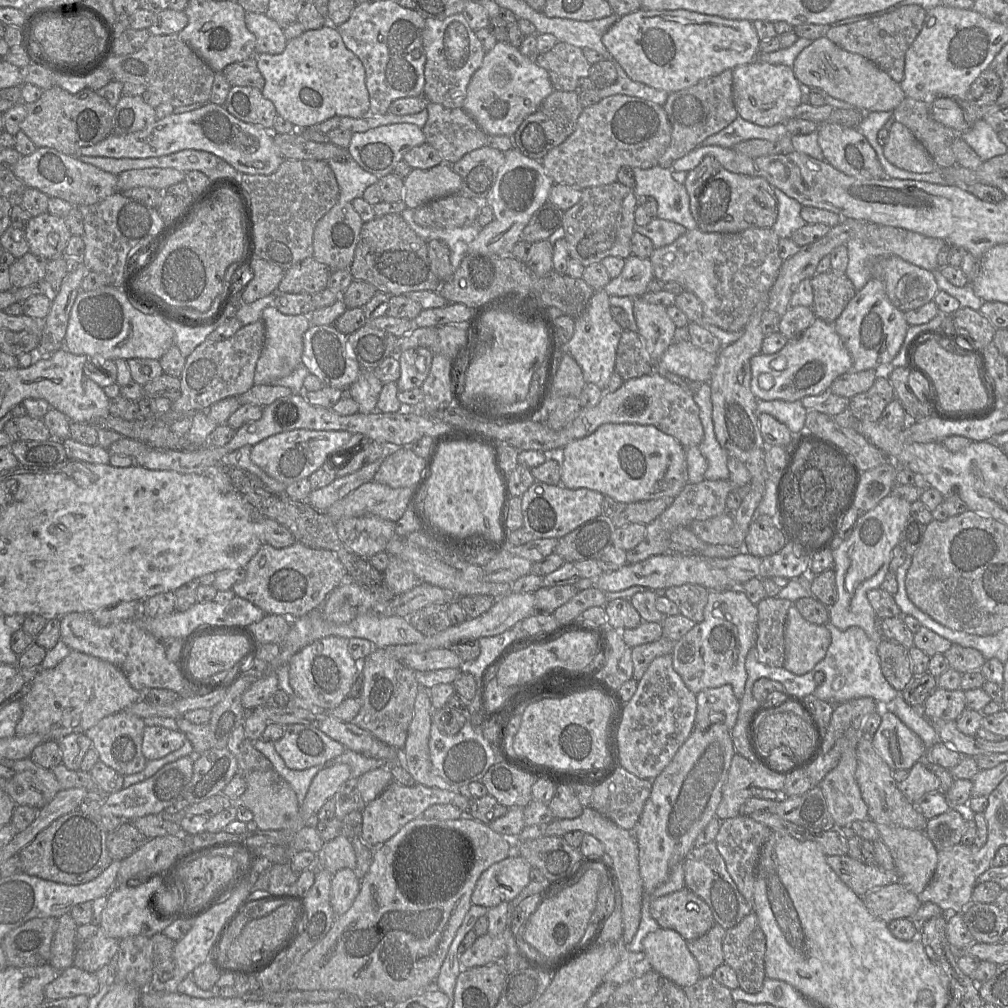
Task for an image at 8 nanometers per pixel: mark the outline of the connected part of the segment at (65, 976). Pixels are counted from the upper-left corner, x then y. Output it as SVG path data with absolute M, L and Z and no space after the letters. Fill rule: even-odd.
M74 965L59 973L57 978L44 990L47 1000L70 998L77 995L91 997L100 991L100 983L95 973L87 972Z

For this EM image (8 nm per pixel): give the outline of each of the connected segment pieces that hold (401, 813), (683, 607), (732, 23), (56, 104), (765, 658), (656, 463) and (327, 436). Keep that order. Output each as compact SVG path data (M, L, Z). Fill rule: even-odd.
M392 782L376 799L367 803L361 812L362 829L360 838L371 846L380 846L408 822L423 817L424 811L435 804L454 805L461 810L461 818L472 819L469 815L470 798L472 797L468 797L457 790L442 790L421 784L408 787Z
M682 584L665 589L663 595L678 606L680 615L698 623L703 620L709 592L701 585Z
M638 9L619 17L601 40L633 81L667 93L689 88L724 70L751 63L759 54L760 43L750 20L723 18L684 9Z
M52 86L44 90L37 101L26 104L26 110L20 130L38 148L53 148L72 157L78 158L82 147L97 144L113 133L115 107L91 89L70 93L59 86Z
M769 596L756 604L758 612L754 648L759 662L770 667L783 667L784 631L792 605L790 600Z
M607 423L599 426L589 436L570 442L563 449L556 449L556 450L544 451L544 452L546 453L547 459L554 459L561 466L561 478L560 478L560 484L558 485L562 485L569 489L587 488L587 489L595 490L603 494L604 496L610 496L618 503L639 502L645 500L658 499L661 497L669 497L674 499L688 484L685 448L675 438L673 438L670 435L664 434L663 432L661 432L652 425Z
M296 429L272 435L251 448L251 461L267 475L285 485L308 478L319 469L330 456L338 457L347 449L352 438L348 431L320 431Z

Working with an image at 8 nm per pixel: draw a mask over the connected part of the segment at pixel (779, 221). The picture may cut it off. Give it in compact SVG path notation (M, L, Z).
M774 188L774 194L777 198L778 215L771 229L779 238L790 238L795 231L807 224L800 215L803 206L777 188Z

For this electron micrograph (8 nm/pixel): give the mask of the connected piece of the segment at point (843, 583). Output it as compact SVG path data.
M891 493L879 504L857 520L851 533L839 539L831 549L834 559L833 571L837 587L837 601L829 609L829 622L840 630L857 626L863 629L872 641L878 644L884 637L879 629L879 618L873 610L867 594L881 588L889 572L892 551L898 545L900 535L911 518L911 503Z

